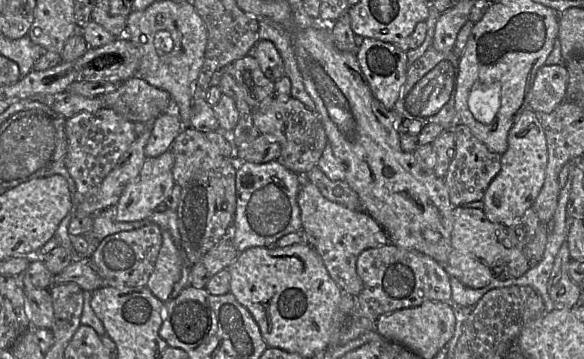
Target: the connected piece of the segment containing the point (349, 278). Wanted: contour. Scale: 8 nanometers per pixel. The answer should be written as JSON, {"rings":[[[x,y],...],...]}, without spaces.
{"rings":[[[306,179],[299,190],[297,202],[308,244],[318,252],[337,285],[343,291],[357,296],[363,289],[363,282],[356,270],[358,256],[366,249],[389,244],[388,235],[369,214],[350,210],[328,200],[315,184]]]}

